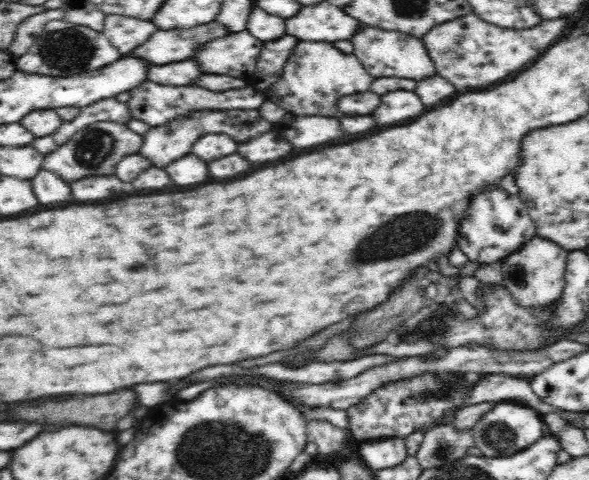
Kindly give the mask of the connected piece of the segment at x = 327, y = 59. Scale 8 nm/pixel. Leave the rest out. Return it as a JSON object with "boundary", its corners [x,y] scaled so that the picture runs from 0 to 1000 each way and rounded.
{"boundary":[[[506,88],[482,138],[475,167],[452,188],[455,208],[506,242],[570,242],[574,208],[591,196],[628,188],[635,163],[625,158],[611,125],[581,113],[557,88]]]}

